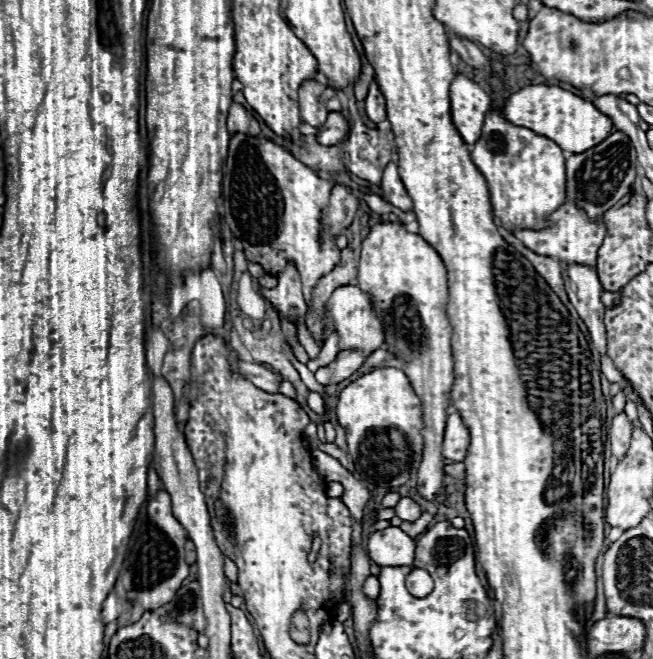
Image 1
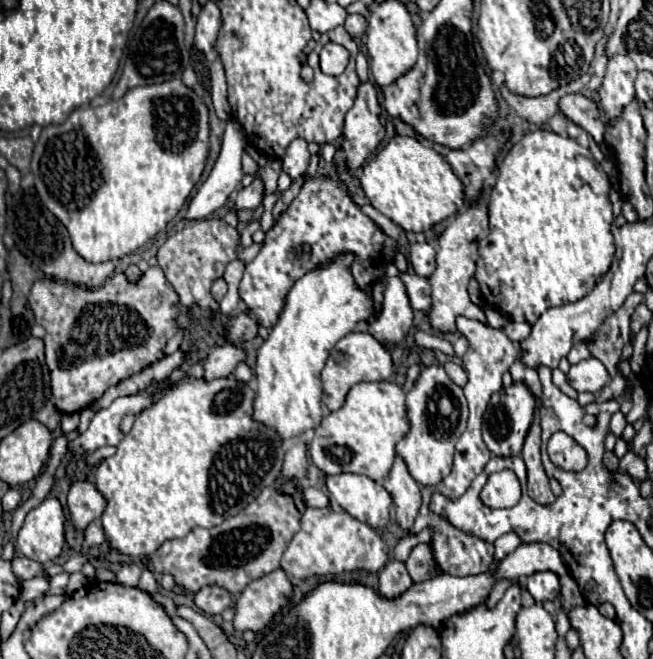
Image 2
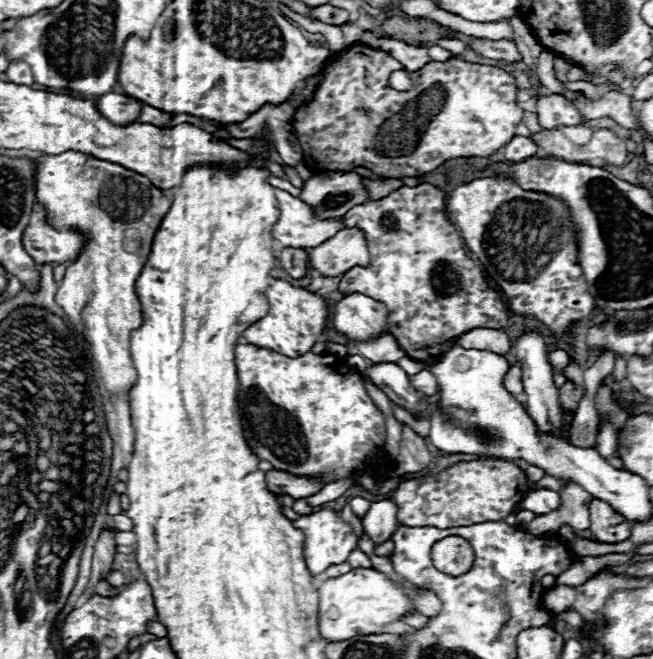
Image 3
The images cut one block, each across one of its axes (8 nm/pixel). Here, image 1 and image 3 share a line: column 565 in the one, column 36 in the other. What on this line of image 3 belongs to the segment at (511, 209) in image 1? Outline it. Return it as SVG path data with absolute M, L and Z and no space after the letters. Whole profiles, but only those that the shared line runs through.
M68 150L66 154L56 156L42 154L34 160L36 202L40 202L46 210L46 222L50 222L50 226L54 226L56 230L78 230L86 238L78 258L66 268L66 274L58 284L56 302L62 306L72 328L92 344L96 360L96 378L100 380L100 386L114 394L120 390L128 392L136 382L136 370L130 358L130 332L142 324L142 312L134 290L134 282L148 260L152 240L158 232L162 218L170 208L170 200L158 188L154 188L148 178L82 152Z

